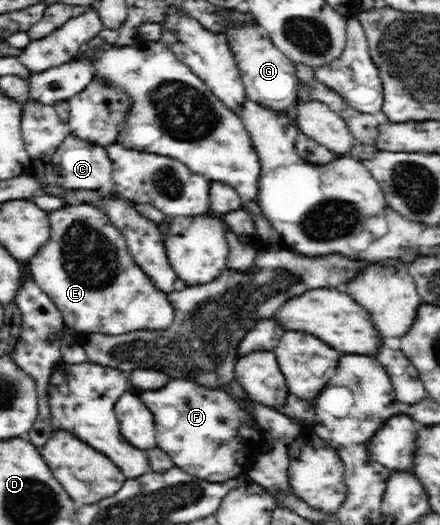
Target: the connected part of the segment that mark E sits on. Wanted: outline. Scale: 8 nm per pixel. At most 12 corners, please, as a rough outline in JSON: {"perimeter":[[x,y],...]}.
{"perimeter":[[91,204],[50,212],[29,270],[69,329],[163,330],[169,294]]}

